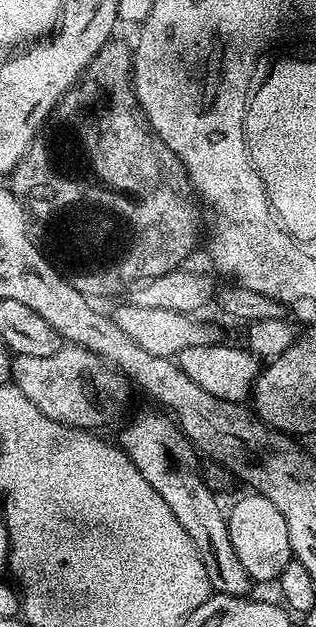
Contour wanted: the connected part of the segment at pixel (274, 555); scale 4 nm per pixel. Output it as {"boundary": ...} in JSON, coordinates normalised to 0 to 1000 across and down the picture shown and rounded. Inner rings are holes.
{"boundary":[[[785,785],[718,815],[728,863],[741,868],[741,880],[753,880],[753,893],[766,893],[766,906],[797,922],[801,930],[870,930],[883,923],[892,906],[930,895],[918,848],[905,842],[905,829],[854,797],[807,785]]]}

